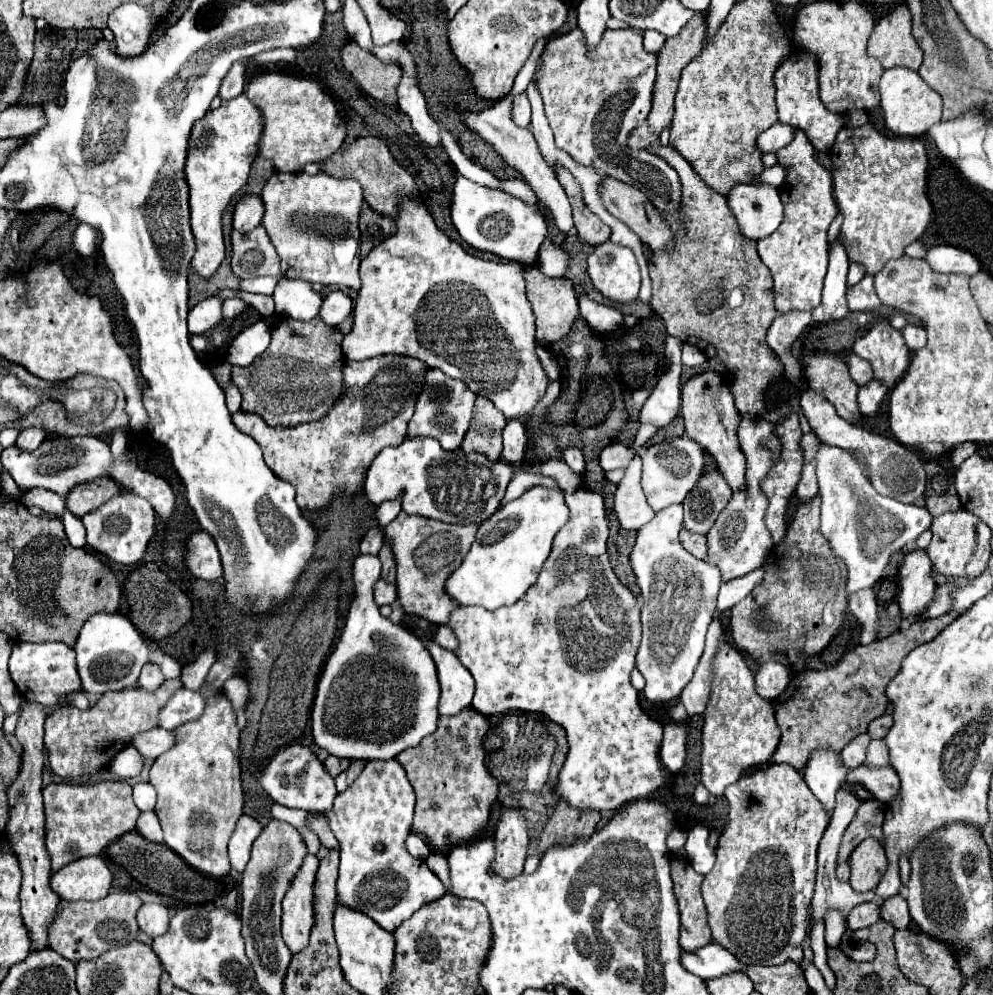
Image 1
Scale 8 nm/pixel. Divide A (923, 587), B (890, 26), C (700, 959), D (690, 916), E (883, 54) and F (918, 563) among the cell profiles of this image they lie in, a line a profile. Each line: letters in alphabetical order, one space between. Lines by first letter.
A F
B E
C
D

